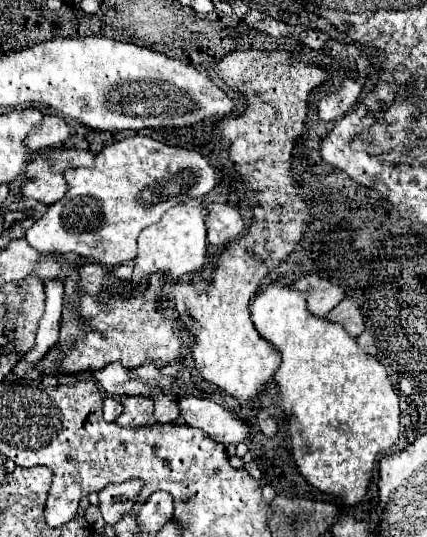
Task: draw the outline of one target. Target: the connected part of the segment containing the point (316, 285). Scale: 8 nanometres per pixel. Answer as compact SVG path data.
M320 276L298 278L290 288L302 290L308 294L308 310L310 310L310 314L314 314L318 318L326 316L344 298L342 288L338 288L336 284L332 284L330 280L324 280Z

